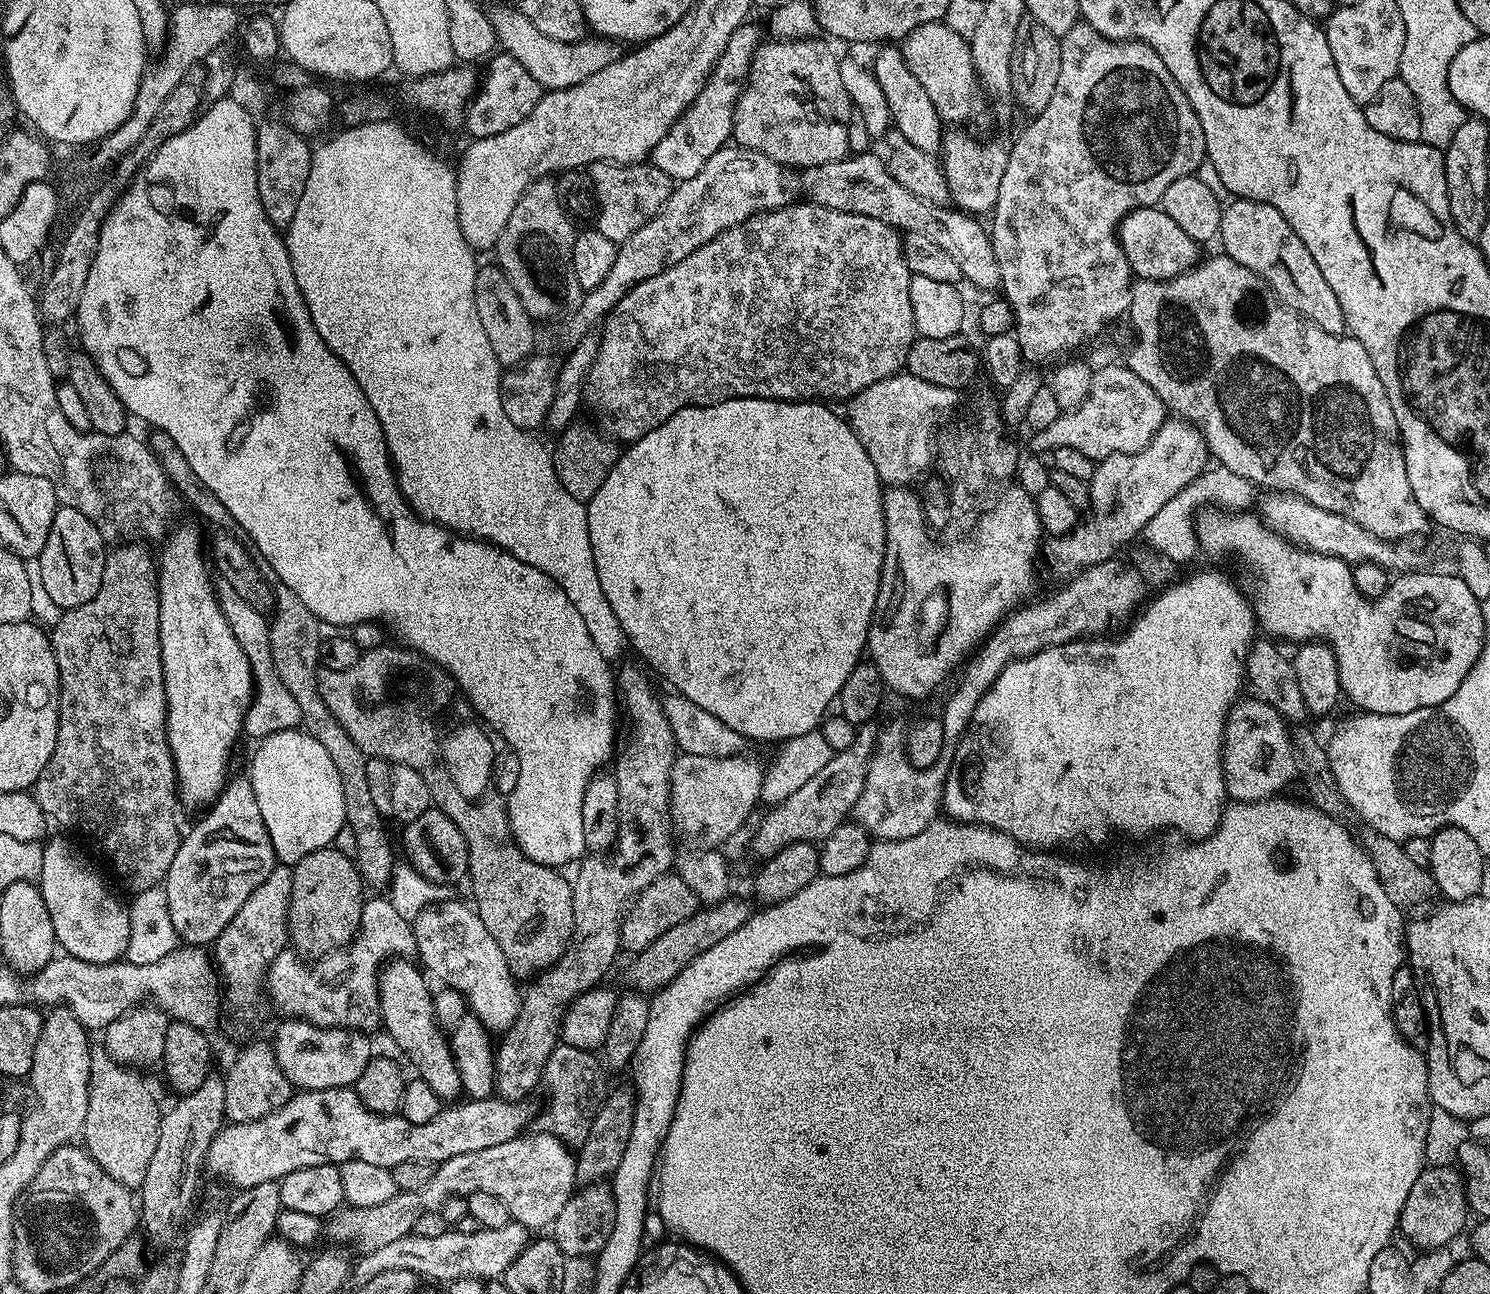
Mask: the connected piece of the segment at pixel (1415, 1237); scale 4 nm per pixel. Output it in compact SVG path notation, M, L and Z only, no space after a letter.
M1444 1164L1441 1168L1425 1167L1424 1171L1418 1174L1418 1182L1406 1194L1406 1202L1400 1211L1400 1222L1398 1225L1399 1235L1404 1235L1416 1250L1444 1250L1449 1247L1448 1243L1459 1234L1464 1228L1464 1223L1470 1217L1468 1199L1464 1193L1464 1178L1459 1167Z

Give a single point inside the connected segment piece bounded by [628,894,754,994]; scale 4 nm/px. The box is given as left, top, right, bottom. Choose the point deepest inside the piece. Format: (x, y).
(653, 968)

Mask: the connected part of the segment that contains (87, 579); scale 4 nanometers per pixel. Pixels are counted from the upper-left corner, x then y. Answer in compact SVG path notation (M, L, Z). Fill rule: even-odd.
M57 507L54 522L50 522L50 534L46 534L46 546L42 546L38 559L42 586L46 586L46 594L50 594L62 610L82 606L98 594L106 555L104 544L106 537L94 522L90 522L90 518L86 518L86 514L82 514L82 510Z

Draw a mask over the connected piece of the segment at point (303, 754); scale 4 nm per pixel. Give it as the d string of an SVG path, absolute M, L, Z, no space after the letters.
M305 730L275 732L256 748L248 777L277 861L294 866L306 854L335 843L338 831L346 826L340 778L330 754Z

